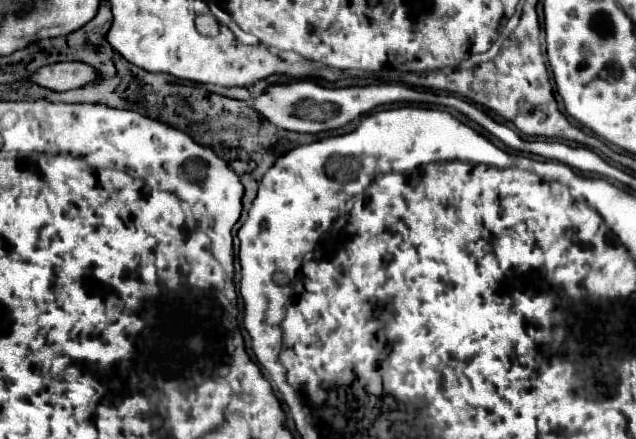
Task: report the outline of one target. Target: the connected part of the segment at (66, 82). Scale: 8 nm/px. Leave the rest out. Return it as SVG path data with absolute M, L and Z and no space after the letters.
M72 61L72 63L54 63L40 67L34 75L30 75L30 81L52 91L70 91L80 85L88 85L92 77L96 77L96 73L92 73L88 65Z

